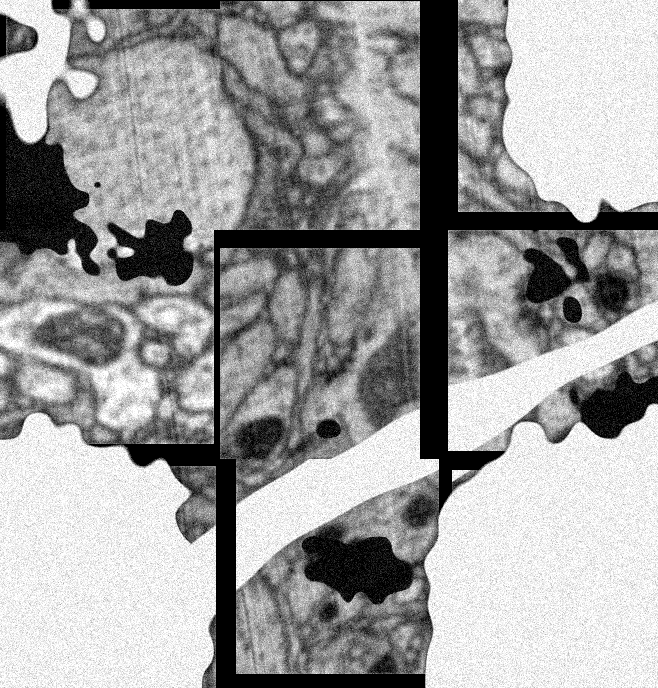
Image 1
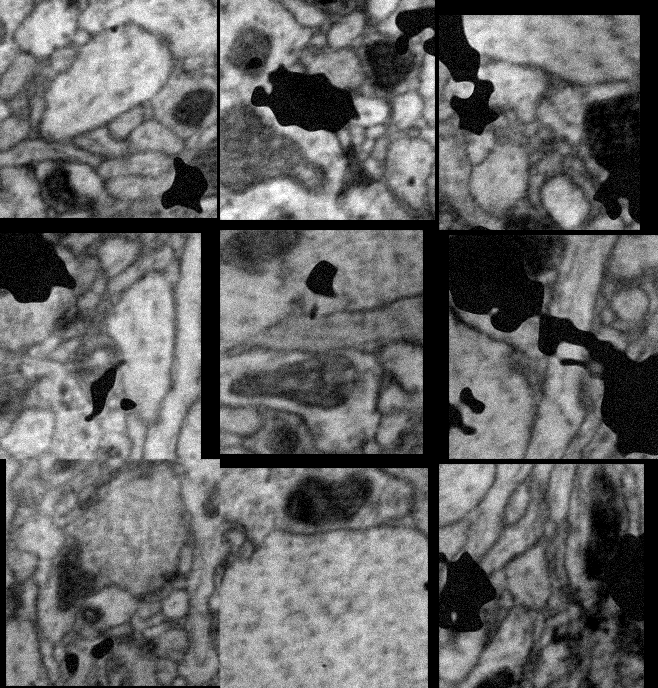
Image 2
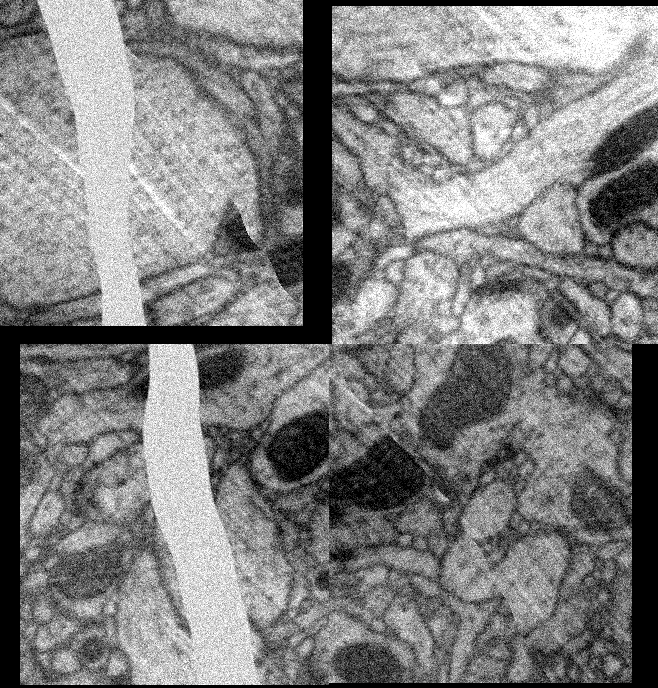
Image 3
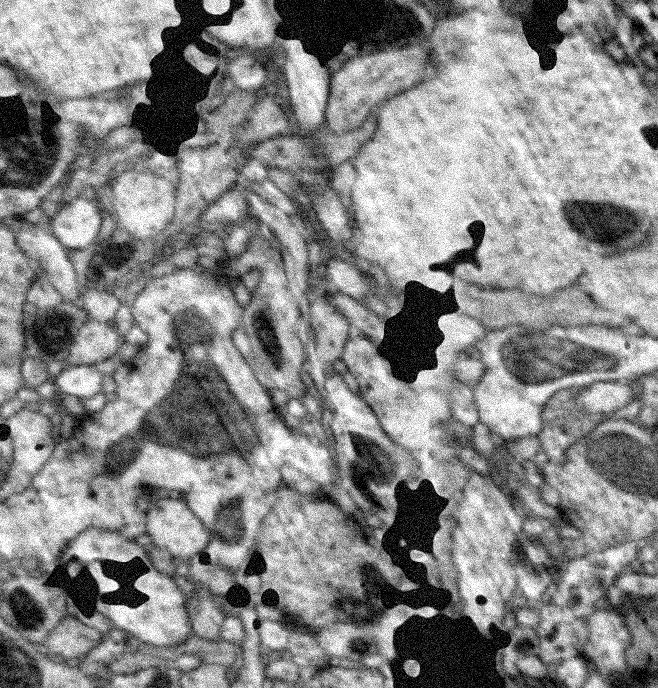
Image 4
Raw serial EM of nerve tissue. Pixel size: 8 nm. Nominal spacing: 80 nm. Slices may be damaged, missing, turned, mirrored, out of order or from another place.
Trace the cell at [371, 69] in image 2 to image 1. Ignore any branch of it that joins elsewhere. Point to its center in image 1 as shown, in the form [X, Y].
[614, 292]

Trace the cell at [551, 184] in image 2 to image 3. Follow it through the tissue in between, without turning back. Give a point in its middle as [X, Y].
[634, 247]

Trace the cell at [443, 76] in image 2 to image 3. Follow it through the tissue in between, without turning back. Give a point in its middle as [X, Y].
[491, 124]

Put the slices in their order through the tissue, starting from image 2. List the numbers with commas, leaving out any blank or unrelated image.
2, 4, 1, 3

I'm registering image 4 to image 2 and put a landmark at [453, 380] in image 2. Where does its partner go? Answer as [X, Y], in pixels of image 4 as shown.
[425, 145]

